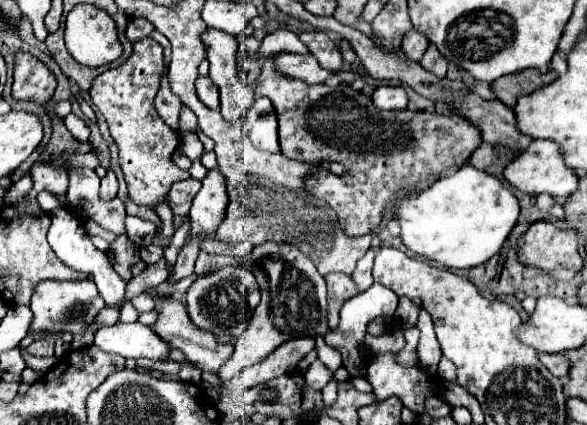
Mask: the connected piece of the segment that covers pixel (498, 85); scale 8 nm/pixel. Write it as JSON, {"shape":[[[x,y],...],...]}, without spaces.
{"shape":[[[524,69],[520,73],[504,75],[492,83],[492,89],[496,91],[496,97],[504,101],[504,105],[514,107],[518,95],[528,95],[548,83],[552,83],[558,77],[556,71],[540,73],[538,69]]]}

